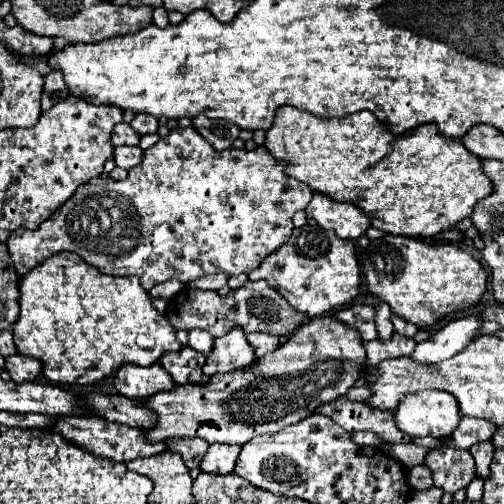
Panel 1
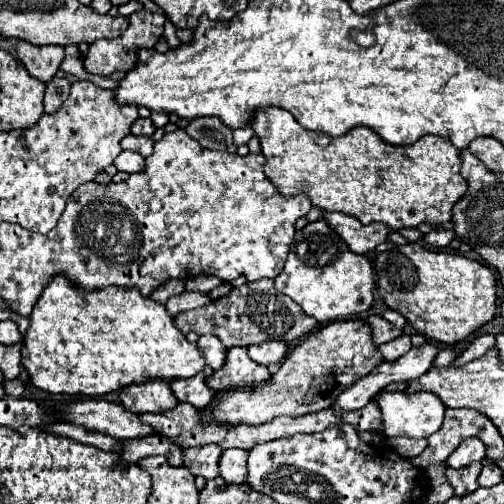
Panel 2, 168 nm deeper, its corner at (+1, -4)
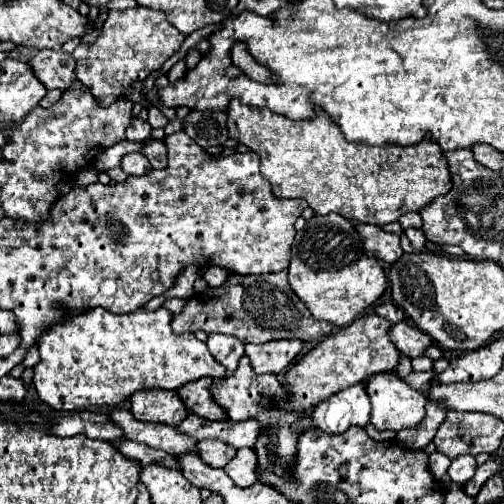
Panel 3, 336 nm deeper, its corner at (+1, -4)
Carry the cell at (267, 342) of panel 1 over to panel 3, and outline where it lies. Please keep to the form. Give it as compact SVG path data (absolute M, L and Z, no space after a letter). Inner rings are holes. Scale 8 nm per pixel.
M274 340L262 346L246 344L246 356L256 374L280 374L292 364L302 346L300 340Z

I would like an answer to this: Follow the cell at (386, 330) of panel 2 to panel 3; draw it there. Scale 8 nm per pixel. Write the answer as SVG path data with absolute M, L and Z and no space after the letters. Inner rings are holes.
M398 322L398 324L392 324L390 330L388 330L388 338L390 342L396 344L396 348L410 356L410 358L418 358L424 354L424 350L432 344L432 338L422 332L420 328L408 324L408 322Z

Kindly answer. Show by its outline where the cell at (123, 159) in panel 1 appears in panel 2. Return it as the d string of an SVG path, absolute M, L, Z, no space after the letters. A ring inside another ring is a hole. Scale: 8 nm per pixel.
M124 150L116 160L114 160L114 166L120 170L120 172L142 172L144 170L144 158L138 154L138 152L128 152Z

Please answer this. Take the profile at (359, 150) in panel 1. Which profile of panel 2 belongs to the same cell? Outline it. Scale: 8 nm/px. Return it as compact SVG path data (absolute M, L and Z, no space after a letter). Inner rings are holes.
M258 108L250 120L250 128L260 140L262 154L266 158L264 172L268 180L278 188L282 196L306 194L314 206L324 212L344 212L358 218L362 224L384 222L392 230L416 228L418 224L441 225L450 220L452 206L466 192L466 180L460 174L460 150L456 150L442 136L424 136L412 146L386 144L370 128L354 128L352 134L332 138L328 146L316 144L316 132L302 128L294 116L282 108Z

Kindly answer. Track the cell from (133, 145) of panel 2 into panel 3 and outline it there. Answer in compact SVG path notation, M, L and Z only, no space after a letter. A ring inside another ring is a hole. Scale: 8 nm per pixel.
M146 140L142 152L150 160L152 168L166 168L166 146L160 140Z

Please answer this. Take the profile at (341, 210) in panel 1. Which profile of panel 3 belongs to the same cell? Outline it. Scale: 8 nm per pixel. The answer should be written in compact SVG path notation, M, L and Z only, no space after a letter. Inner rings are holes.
M358 224L356 228L358 228L358 234L362 236L362 242L364 242L362 248L366 250L366 254L378 260L384 260L388 264L392 264L402 256L398 234L390 234L390 232L384 232L380 226L368 226L368 224Z

